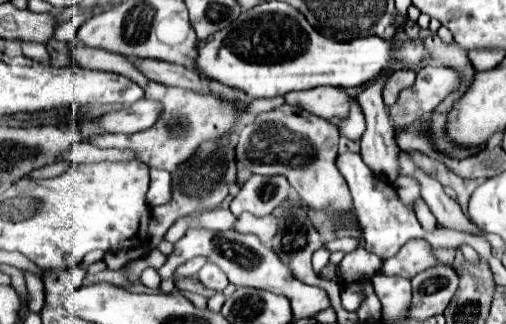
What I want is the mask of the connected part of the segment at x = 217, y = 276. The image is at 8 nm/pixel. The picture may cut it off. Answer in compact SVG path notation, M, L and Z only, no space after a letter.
M206 263L206 265L200 269L198 279L200 279L206 287L216 289L216 291L222 291L222 289L228 285L226 273L224 273L218 265L214 265L214 263Z

